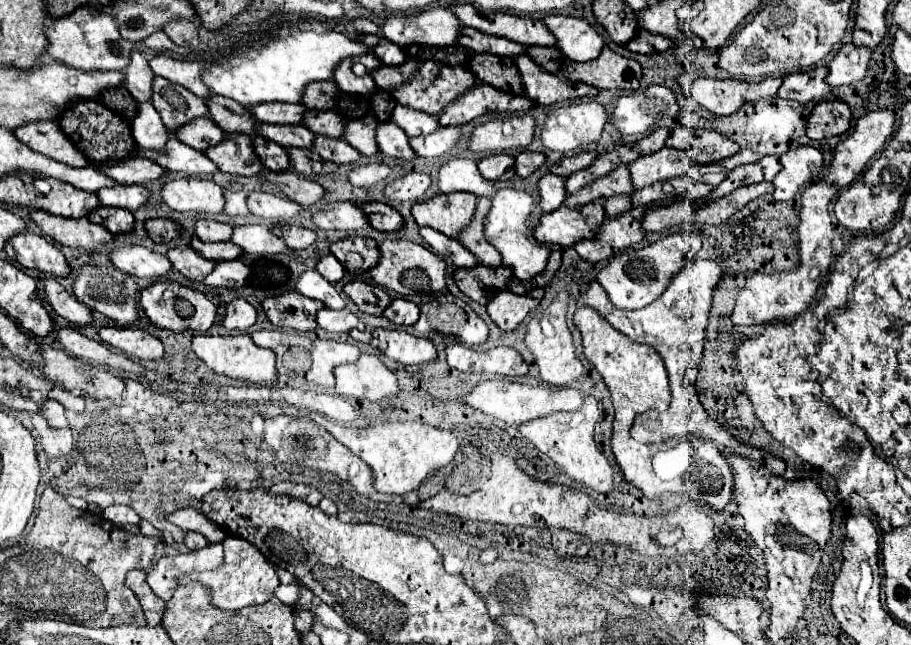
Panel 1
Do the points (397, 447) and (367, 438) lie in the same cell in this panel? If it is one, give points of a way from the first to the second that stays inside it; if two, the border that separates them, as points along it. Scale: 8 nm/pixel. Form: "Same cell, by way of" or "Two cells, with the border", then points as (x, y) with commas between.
Same cell, by way of (382, 443)

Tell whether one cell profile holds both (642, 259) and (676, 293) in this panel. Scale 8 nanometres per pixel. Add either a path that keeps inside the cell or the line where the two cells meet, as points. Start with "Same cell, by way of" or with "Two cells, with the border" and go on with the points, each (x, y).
Two cells, with the border (637, 310), (645, 308), (645, 306), (657, 300), (669, 287), (671, 280), (686, 266)

